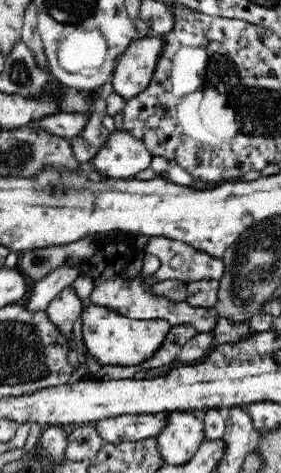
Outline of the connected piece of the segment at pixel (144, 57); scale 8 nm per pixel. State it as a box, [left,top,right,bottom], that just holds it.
[111,34,165,100]

